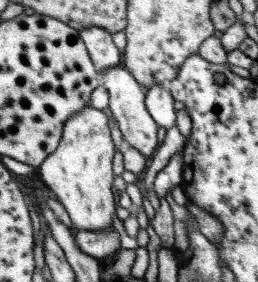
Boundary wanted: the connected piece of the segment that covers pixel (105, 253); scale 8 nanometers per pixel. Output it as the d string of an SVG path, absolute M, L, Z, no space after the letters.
M114 227L98 231L76 231L75 244L87 256L99 261L110 261L117 255L119 247L119 234Z

